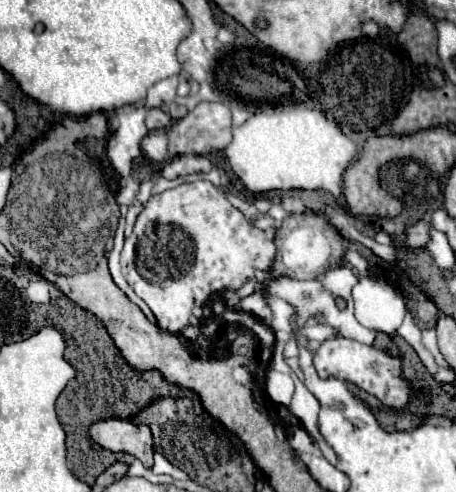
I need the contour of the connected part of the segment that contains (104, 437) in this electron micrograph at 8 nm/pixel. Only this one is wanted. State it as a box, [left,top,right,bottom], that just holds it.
[90,419,152,467]

